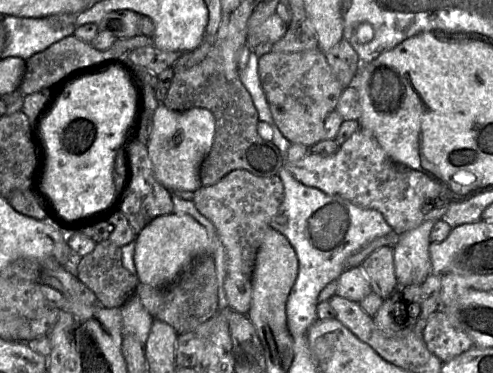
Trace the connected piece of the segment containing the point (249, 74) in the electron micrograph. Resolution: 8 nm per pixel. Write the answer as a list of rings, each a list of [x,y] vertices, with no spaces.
[[[254,49],[250,50],[248,64],[244,70],[239,71],[239,76],[241,82],[252,97],[259,114],[259,120],[269,124],[271,128],[278,128],[274,123],[269,104],[261,86],[259,77],[259,56]]]

